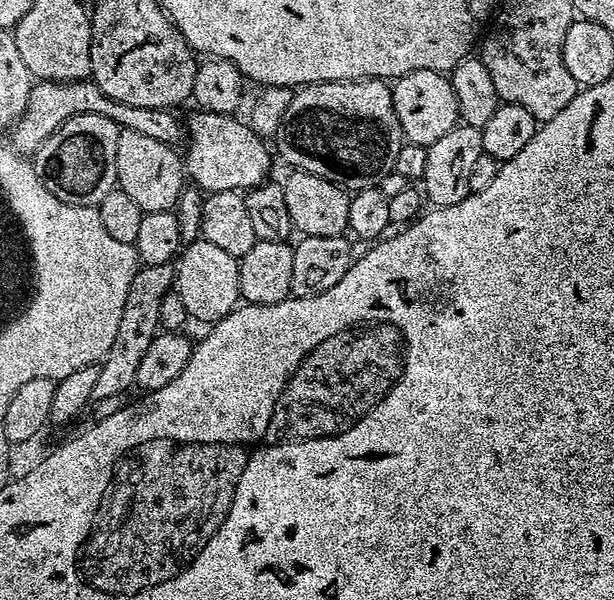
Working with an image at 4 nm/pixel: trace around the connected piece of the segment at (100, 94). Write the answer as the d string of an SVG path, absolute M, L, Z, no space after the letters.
M88 78L82 80L62 80L59 82L55 80L42 80L33 83L28 94L28 101L24 107L24 112L14 121L14 129L16 128L16 130L14 130L14 136L19 141L19 145L23 145L26 153L32 154L42 146L42 142L46 142L46 138L50 134L54 134L54 130L58 130L58 126L62 126L70 118L74 118L78 114L86 114L87 112L102 114L106 118L113 120L115 124L119 124L121 129L129 128L138 134L147 134L149 138L158 138L158 142L166 142L173 146L180 146L183 145L186 140L185 121L183 119L179 120L179 118L176 117L177 113L175 111L167 108L143 108L142 106L123 104L107 96L98 85L93 84L91 79Z

